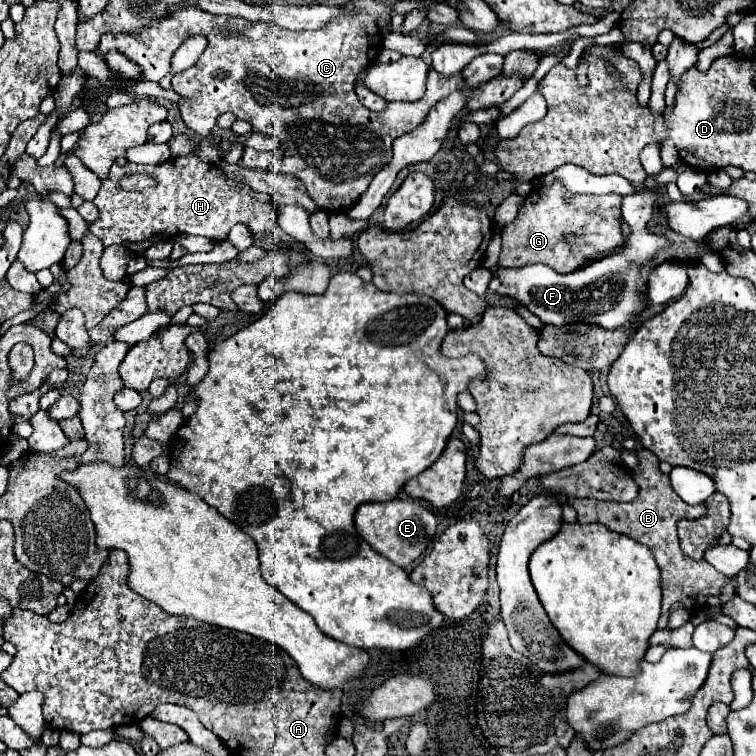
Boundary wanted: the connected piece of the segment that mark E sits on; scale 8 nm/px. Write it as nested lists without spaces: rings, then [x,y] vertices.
[[[392,499],[388,503],[362,503],[354,515],[358,535],[382,557],[398,567],[412,565],[428,547],[436,533],[436,517],[424,505],[410,499]]]

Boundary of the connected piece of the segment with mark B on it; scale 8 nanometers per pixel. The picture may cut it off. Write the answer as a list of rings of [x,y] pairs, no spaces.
[[[638,447],[636,449],[638,465],[632,469],[632,477],[638,485],[638,497],[630,503],[616,503],[616,501],[596,501],[596,499],[572,499],[568,501],[570,507],[576,509],[578,513],[578,523],[602,523],[606,529],[612,529],[614,533],[632,537],[634,541],[648,545],[654,553],[654,559],[658,561],[660,573],[662,573],[662,615],[658,621],[658,629],[664,629],[668,625],[668,615],[670,607],[676,601],[682,601],[686,609],[694,615],[704,609],[706,599],[710,595],[720,595],[722,587],[730,581],[722,573],[718,573],[710,563],[694,561],[686,557],[678,545],[676,537],[676,521],[680,517],[690,517],[698,519],[704,515],[706,507],[704,505],[688,505],[684,503],[670,485],[670,477],[660,473],[658,457],[648,451]]]

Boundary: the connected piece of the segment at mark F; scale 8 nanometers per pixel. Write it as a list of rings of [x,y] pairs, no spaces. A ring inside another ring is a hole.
[[[638,189],[632,195],[626,195],[622,201],[622,217],[632,227],[632,235],[628,247],[612,257],[604,257],[600,261],[590,263],[574,273],[560,275],[548,265],[524,265],[518,269],[500,269],[496,267],[496,275],[502,281],[502,287],[496,291],[500,297],[508,297],[520,305],[524,305],[530,313],[534,313],[542,323],[548,325],[564,325],[564,323],[598,323],[604,329],[618,329],[626,321],[630,321],[642,309],[642,293],[648,285],[648,273],[654,269],[650,259],[664,247],[668,247],[666,239],[652,235],[646,231],[646,223],[656,209],[658,191],[654,189]]]

